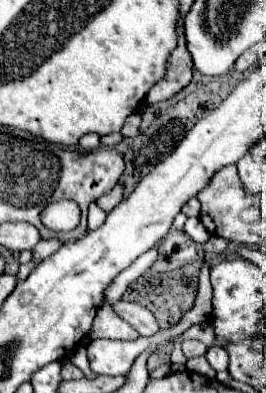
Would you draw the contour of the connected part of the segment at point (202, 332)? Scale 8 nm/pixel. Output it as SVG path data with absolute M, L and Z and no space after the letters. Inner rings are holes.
M208 320L200 324L195 324L191 326L183 334L174 338L173 343L176 342L182 343L185 340L192 339L192 337L201 342L204 342L208 349L214 346L214 341L212 341L214 337L214 330L212 323Z

